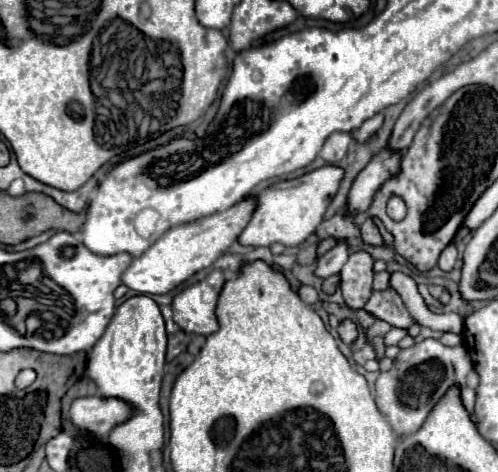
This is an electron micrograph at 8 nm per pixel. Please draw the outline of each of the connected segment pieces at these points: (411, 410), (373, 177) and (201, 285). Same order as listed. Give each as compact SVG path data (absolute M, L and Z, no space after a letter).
M422 340L416 342L412 348L400 350L394 366L388 372L382 372L376 380L376 404L388 424L394 428L398 436L414 434L432 412L436 402L450 390L452 386L460 388L460 398L464 408L468 410L472 422L476 424L474 414L474 400L476 392L466 384L466 374L472 370L472 360L464 346L444 346L438 340Z
M388 148L380 150L380 154L370 160L370 164L358 174L358 178L354 180L354 184L350 188L350 194L346 200L350 212L368 210L376 190L380 190L380 186L392 174L396 174L398 168L400 168L400 154L390 152Z
M212 270L204 280L186 286L180 294L176 294L174 322L188 334L208 336L218 330L218 320L214 314L218 294L224 284L224 274L220 270Z

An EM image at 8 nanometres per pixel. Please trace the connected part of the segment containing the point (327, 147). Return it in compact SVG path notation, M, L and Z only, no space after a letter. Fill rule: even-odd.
M334 132L326 138L322 150L320 150L320 156L328 162L328 164L336 164L338 160L344 158L346 150L348 150L348 144L350 144L352 136L348 132Z

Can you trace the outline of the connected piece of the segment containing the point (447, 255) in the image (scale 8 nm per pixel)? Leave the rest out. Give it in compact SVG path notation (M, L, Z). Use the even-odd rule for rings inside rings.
M448 244L446 250L442 252L440 260L438 260L438 268L444 270L444 272L450 272L450 270L454 268L454 264L456 264L456 256L458 256L456 246L454 246L454 244Z

